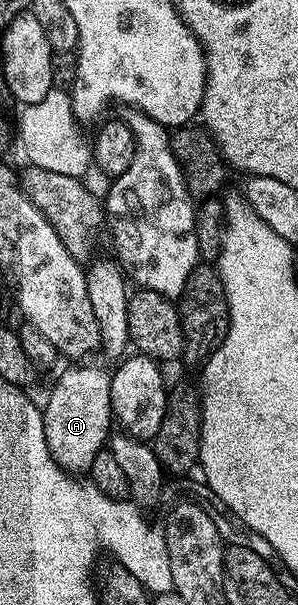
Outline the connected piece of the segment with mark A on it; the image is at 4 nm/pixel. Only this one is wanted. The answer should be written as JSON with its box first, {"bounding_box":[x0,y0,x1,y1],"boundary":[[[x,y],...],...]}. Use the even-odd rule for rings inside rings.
{"bounding_box":[42,365,114,477],"boundary":[[[68,365],[68,368],[56,379],[48,400],[42,403],[44,417],[44,432],[46,433],[46,445],[49,453],[54,457],[56,464],[75,477],[83,476],[91,472],[94,465],[94,457],[98,457],[100,451],[105,450],[110,439],[110,432],[114,427],[114,416],[110,405],[110,381],[111,374],[100,367],[80,367],[84,365]]]}

